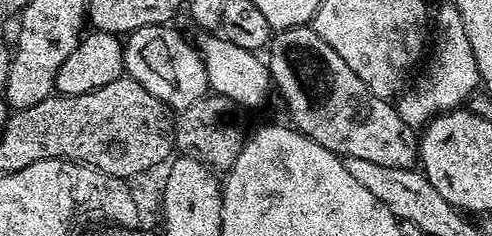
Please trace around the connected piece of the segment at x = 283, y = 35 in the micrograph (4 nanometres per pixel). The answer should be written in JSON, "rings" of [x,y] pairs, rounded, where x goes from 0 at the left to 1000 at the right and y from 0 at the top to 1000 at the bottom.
{"rings":[[[632,110],[563,131],[541,208],[541,267],[559,386],[577,403],[577,441],[593,487],[591,521],[620,576],[646,602],[646,619],[693,669],[744,669],[744,686],[760,686],[768,703],[848,708],[848,547],[833,538],[791,428],[752,398],[744,347],[736,347],[736,331],[728,331],[728,314],[720,314],[720,297],[703,280],[703,258],[689,229],[679,229],[679,212],[671,212],[671,195],[654,178],[654,161],[646,161]]]}

